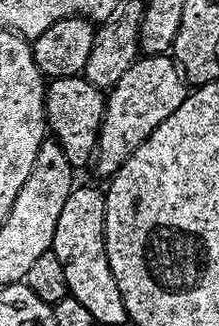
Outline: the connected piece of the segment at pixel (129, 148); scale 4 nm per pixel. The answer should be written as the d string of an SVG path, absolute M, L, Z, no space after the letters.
M162 54L137 58L136 63L126 69L122 81L107 92L104 120L94 156L94 168L98 174L105 177L115 175L130 153L134 153L134 149L138 149L138 145L142 145L142 141L146 141L146 137L150 137L150 133L154 133L154 129L158 129L158 125L162 125L162 121L166 121L166 117L170 117L178 105L182 105L186 79L178 63L168 58L172 57Z

